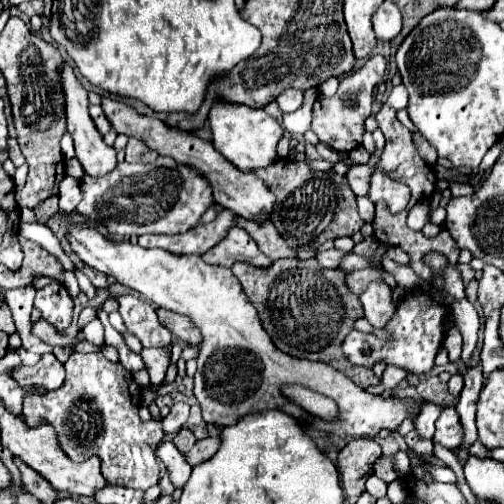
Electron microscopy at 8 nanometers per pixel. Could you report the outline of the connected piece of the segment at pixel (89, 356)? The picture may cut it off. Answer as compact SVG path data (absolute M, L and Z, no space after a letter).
M72 353L66 365L66 379L62 387L46 393L26 393L24 415L26 419L36 425L40 419L52 423L58 431L58 441L66 455L72 461L86 461L88 457L100 457L102 475L110 485L122 485L132 489L148 489L158 485L158 459L154 457L154 447L164 439L162 423L160 421L142 421L138 417L140 409L140 387L134 381L132 373L126 371L120 363L112 363L104 359L102 353Z

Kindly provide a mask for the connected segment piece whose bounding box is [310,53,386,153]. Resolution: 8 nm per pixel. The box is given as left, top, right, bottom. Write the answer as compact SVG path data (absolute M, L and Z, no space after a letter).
M376 53L364 63L364 67L360 67L340 79L340 87L334 97L318 95L318 99L312 107L310 129L318 135L318 139L322 143L326 143L330 149L344 151L344 153L360 147L362 133L364 133L364 119L372 111L372 101L374 101L372 91L374 91L376 83L384 77L384 69L386 69L386 59L380 53Z

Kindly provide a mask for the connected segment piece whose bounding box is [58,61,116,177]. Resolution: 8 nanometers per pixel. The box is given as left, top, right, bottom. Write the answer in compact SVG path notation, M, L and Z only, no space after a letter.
M64 61L58 67L58 77L62 83L62 91L64 91L64 99L66 99L66 131L72 135L74 139L74 147L76 147L76 157L82 163L84 171L92 177L100 177L108 171L114 169L116 165L116 149L108 147L100 135L100 131L94 127L94 121L88 115L88 97L86 97L86 89L78 83L72 67Z

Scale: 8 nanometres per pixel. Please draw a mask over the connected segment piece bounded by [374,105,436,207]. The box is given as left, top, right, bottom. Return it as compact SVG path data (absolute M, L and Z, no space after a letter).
M382 105L382 109L380 109L374 117L376 117L378 125L380 125L380 131L382 131L384 137L386 137L386 147L384 147L384 151L382 151L380 161L374 165L374 169L384 169L384 171L390 175L390 179L402 181L402 183L406 183L406 185L410 187L410 191L412 191L410 207L412 207L414 203L422 201L422 199L430 199L432 193L434 193L434 189L436 189L436 175L430 171L430 167L420 159L418 151L414 149L412 139L410 139L410 131L398 123L396 111L394 111L392 107Z

